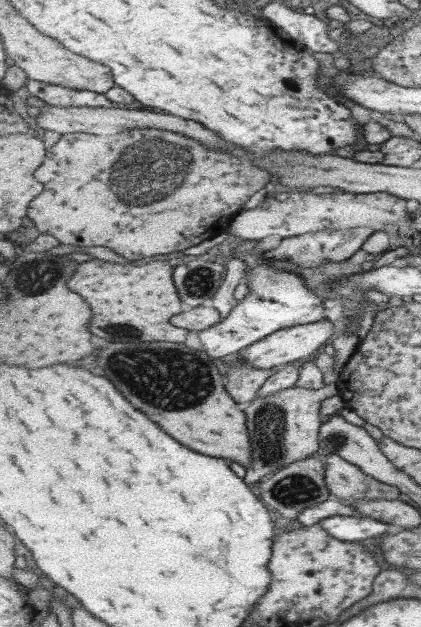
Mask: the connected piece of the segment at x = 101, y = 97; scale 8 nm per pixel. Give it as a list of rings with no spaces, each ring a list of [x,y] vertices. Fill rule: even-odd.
[[[29,79],[26,88],[30,96],[36,96],[54,106],[89,106],[90,108],[116,108],[105,93],[92,92],[50,84],[39,80]]]

